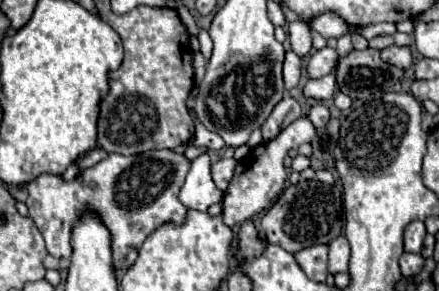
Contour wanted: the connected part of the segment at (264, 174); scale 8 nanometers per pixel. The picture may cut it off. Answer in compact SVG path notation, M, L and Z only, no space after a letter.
M301 117L297 121L293 121L287 129L283 129L277 139L263 143L261 147L257 147L255 151L251 151L249 159L249 169L243 171L235 171L227 191L225 191L225 199L223 199L223 221L229 227L241 225L247 219L251 219L255 213L261 213L263 209L269 209L277 197L281 195L281 191L285 189L285 179L287 173L283 171L283 159L289 153L291 147L299 147L303 143L311 143L311 139L315 137L315 127L307 117Z

